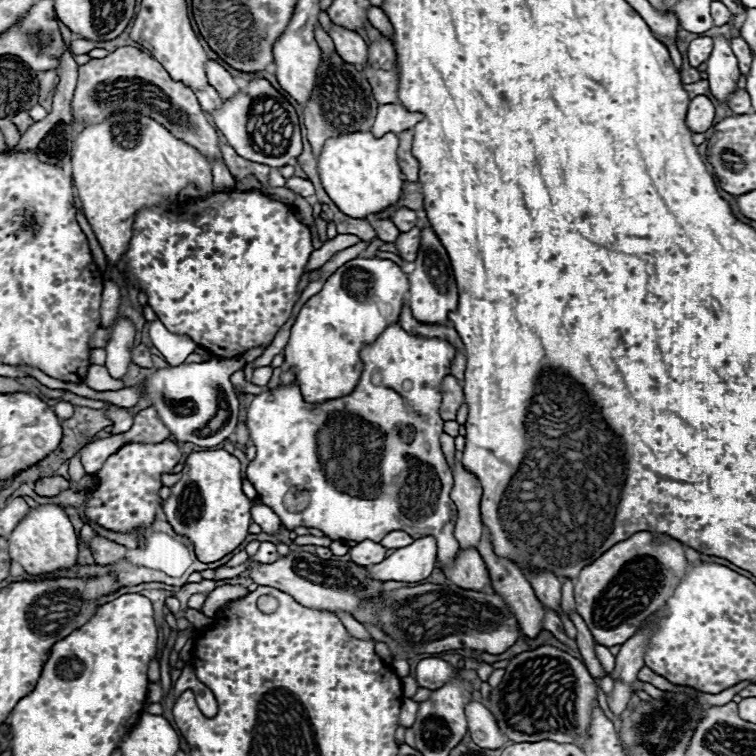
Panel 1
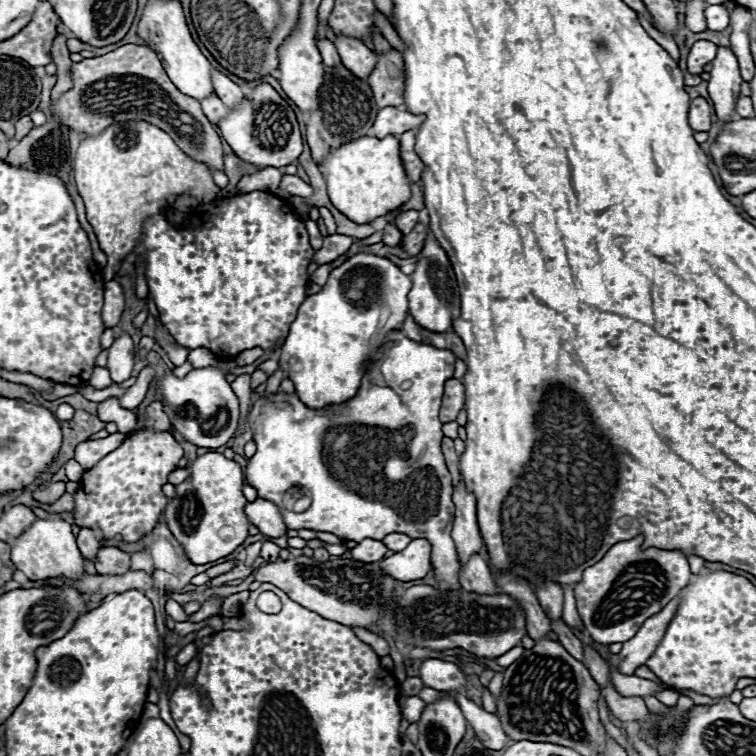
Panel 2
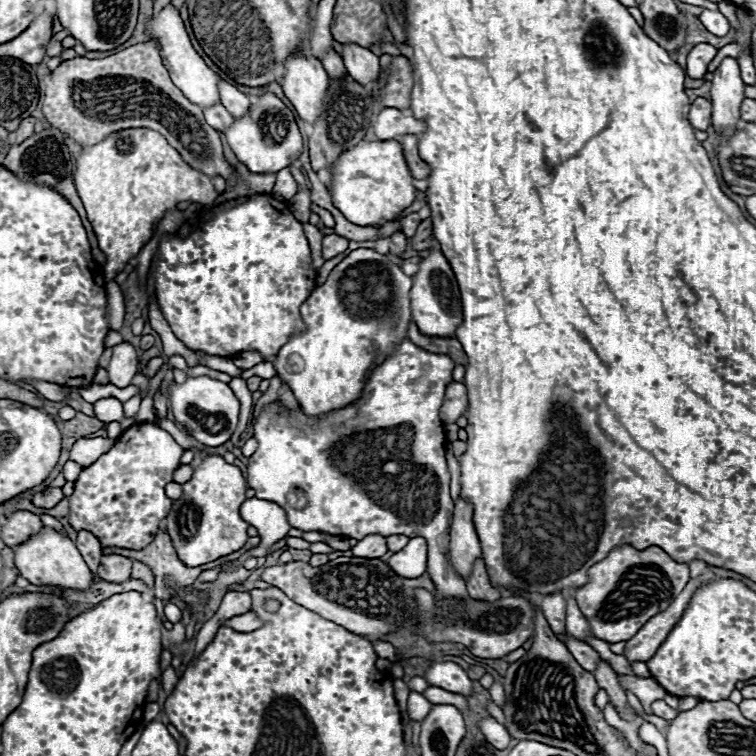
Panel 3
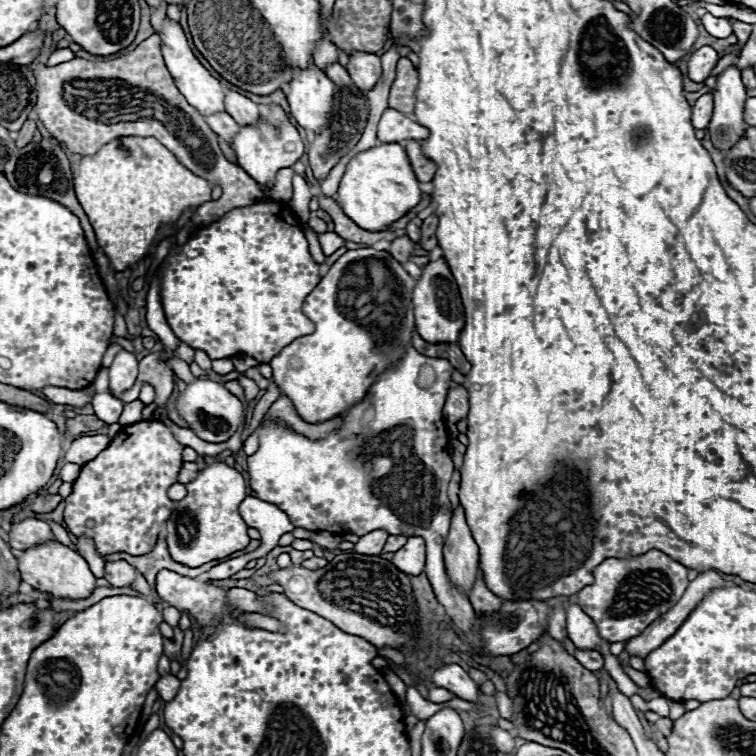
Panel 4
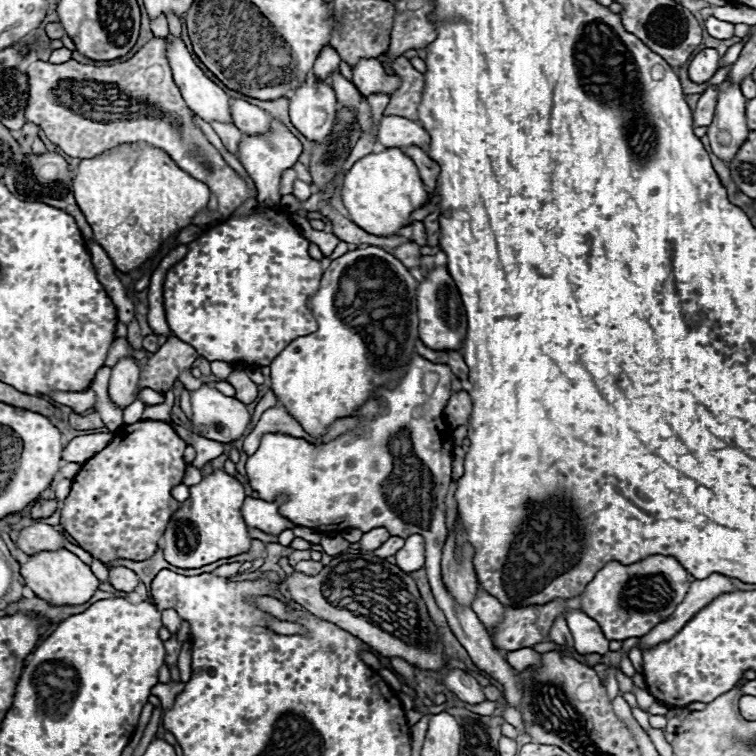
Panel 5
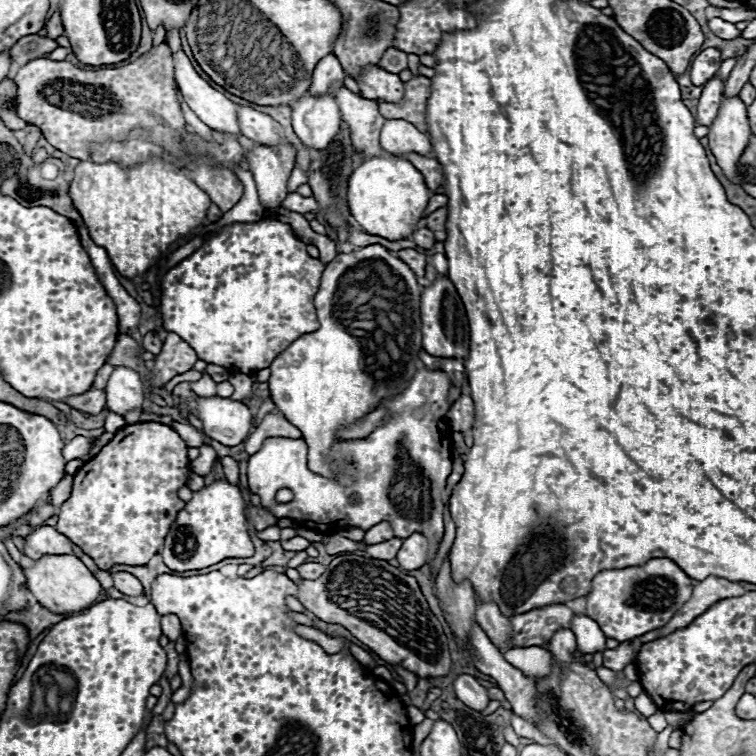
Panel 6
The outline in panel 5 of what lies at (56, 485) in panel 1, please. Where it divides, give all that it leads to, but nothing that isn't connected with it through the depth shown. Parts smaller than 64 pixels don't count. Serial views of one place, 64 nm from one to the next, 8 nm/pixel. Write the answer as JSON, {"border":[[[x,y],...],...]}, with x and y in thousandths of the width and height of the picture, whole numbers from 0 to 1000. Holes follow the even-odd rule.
{"border":[[[48,661],[48,667],[42,669],[42,685],[53,688],[53,685],[63,685],[74,677],[74,661]]]}

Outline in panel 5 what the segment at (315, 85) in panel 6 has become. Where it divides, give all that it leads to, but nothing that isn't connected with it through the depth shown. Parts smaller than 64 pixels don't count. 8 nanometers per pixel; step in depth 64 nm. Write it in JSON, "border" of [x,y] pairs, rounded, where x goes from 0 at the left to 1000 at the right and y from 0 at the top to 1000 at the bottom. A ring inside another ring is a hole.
{"border":[[[431,61],[429,69],[423,69],[418,85],[415,85],[415,101],[423,108],[437,108],[437,101],[442,95],[447,95],[447,85],[450,85],[450,74],[444,71],[442,63]]]}

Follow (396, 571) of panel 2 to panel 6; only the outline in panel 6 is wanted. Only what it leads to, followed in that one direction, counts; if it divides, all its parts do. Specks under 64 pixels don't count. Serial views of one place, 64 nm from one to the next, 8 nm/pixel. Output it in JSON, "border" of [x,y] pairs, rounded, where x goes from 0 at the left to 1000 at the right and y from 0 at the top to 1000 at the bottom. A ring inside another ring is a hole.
{"border":[[[548,704],[540,712],[534,712],[534,720],[524,738],[534,754],[550,754],[563,746],[563,735],[566,735],[566,714],[561,706]]]}

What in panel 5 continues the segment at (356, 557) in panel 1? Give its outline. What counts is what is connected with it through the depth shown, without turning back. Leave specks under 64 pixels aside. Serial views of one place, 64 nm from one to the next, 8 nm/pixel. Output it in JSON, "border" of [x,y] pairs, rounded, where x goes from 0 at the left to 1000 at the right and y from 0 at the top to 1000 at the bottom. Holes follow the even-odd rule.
{"border":[[[492,698],[489,704],[484,704],[481,709],[479,709],[479,714],[476,714],[476,728],[481,728],[481,730],[489,730],[492,725],[500,725],[503,720],[508,720],[508,714],[513,714],[513,709],[516,709],[516,704],[511,701],[511,698]]]}

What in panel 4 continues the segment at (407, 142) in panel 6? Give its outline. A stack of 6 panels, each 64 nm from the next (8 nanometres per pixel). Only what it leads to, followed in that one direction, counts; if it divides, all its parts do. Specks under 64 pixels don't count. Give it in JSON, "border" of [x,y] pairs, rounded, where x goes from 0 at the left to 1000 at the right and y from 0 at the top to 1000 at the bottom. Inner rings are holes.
{"border":[[[511,146],[503,156],[500,164],[500,185],[508,190],[519,188],[534,188],[534,185],[563,185],[566,183],[566,169],[556,167],[553,161],[542,159],[540,153],[524,148],[524,146]]]}

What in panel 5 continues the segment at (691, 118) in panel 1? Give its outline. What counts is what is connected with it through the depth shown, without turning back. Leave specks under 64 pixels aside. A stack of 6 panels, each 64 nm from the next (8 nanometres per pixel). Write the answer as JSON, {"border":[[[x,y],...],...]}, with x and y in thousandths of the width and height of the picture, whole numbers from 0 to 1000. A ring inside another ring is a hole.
{"border":[[[937,114],[931,124],[923,132],[923,140],[918,146],[918,164],[921,167],[939,167],[944,148],[947,148],[947,132],[952,124],[952,114]]]}

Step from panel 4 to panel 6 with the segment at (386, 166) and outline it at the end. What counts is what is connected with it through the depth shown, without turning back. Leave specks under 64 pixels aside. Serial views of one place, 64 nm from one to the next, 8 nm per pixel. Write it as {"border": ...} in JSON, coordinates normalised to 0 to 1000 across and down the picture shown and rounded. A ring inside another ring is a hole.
{"border":[[[519,204],[481,212],[460,238],[460,270],[466,286],[487,310],[505,312],[511,317],[534,317],[542,312],[558,291],[566,262],[569,251],[563,249],[556,228],[550,228],[540,212]]]}

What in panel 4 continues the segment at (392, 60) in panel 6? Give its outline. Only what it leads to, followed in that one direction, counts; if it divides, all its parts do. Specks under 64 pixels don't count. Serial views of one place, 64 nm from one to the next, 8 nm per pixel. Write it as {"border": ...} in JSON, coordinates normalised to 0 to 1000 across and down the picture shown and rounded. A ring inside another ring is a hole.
{"border":[[[529,77],[524,85],[524,106],[516,116],[516,143],[545,151],[553,119],[553,93],[540,77]]]}

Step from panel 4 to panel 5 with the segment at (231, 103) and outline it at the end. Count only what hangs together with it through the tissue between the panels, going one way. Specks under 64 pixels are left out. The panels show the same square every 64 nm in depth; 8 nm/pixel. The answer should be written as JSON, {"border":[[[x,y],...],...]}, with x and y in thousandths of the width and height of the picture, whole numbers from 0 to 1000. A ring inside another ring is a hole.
{"border":[[[307,132],[307,156],[312,169],[328,180],[352,177],[362,167],[362,159],[349,146],[328,138],[325,132]]]}

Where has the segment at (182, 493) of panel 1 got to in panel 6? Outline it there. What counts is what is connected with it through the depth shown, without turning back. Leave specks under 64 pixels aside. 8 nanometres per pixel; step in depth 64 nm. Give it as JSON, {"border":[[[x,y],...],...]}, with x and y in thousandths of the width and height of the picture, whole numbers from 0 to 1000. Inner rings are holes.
{"border":[[[286,635],[270,648],[257,651],[254,661],[246,664],[243,675],[235,677],[235,685],[228,693],[214,725],[217,746],[230,757],[267,754],[299,738],[328,738],[333,733],[336,720],[325,701],[323,661],[317,646],[302,640],[299,635]]]}

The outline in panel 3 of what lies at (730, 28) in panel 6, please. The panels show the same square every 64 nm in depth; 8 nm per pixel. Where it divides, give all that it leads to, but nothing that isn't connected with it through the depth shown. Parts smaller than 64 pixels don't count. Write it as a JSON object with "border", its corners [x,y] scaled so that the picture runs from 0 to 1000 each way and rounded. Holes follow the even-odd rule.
{"border":[[[931,13],[926,19],[926,29],[934,34],[937,42],[942,42],[944,48],[960,48],[966,42],[966,32],[963,26],[952,19],[952,16],[942,16],[942,13]]]}

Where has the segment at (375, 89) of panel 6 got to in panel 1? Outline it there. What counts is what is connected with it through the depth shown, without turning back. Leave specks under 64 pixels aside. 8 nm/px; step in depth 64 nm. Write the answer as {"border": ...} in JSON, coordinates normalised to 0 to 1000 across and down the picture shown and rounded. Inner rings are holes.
{"border":[[[439,32],[437,48],[444,58],[444,69],[455,82],[471,87],[471,93],[479,93],[487,85],[487,61],[476,45],[460,42],[458,37]]]}

